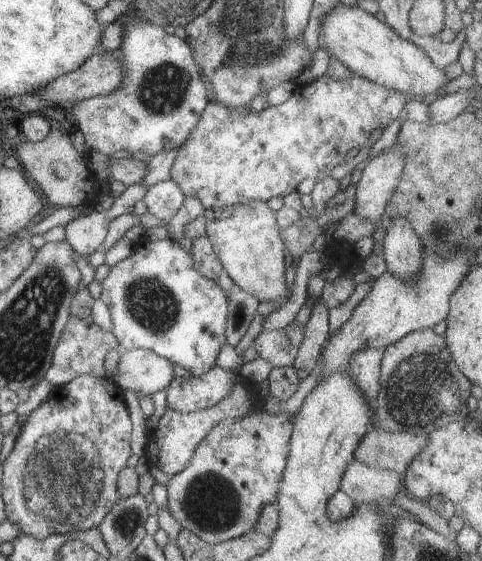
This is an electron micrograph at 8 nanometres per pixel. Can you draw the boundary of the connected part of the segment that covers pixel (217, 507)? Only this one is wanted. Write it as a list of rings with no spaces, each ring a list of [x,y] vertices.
[[[262,406],[255,415],[217,423],[195,449],[189,465],[165,484],[173,519],[211,544],[225,543],[254,529],[260,509],[276,504],[294,422],[295,417],[289,417],[283,407],[277,413],[267,413]]]

